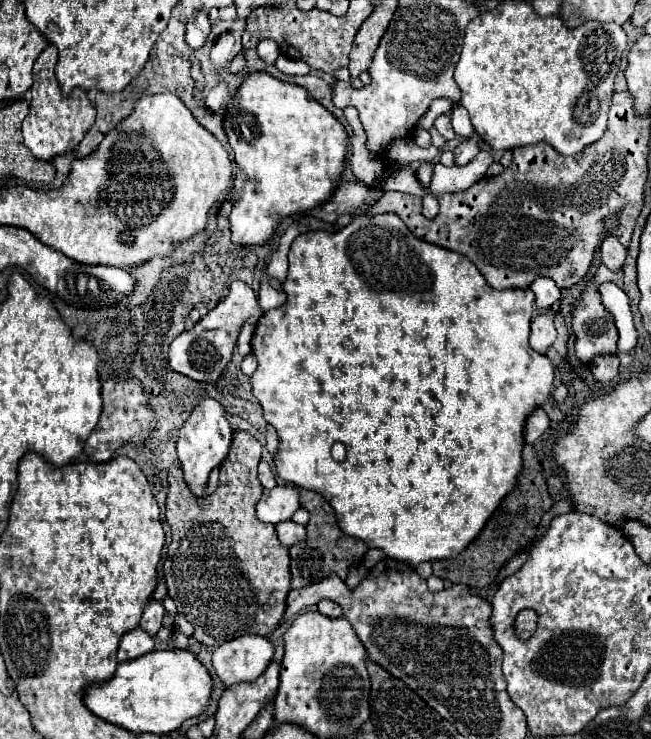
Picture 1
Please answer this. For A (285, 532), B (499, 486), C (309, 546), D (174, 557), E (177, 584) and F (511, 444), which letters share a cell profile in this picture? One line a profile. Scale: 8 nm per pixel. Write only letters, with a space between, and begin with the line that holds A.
A
B F
C
D E

